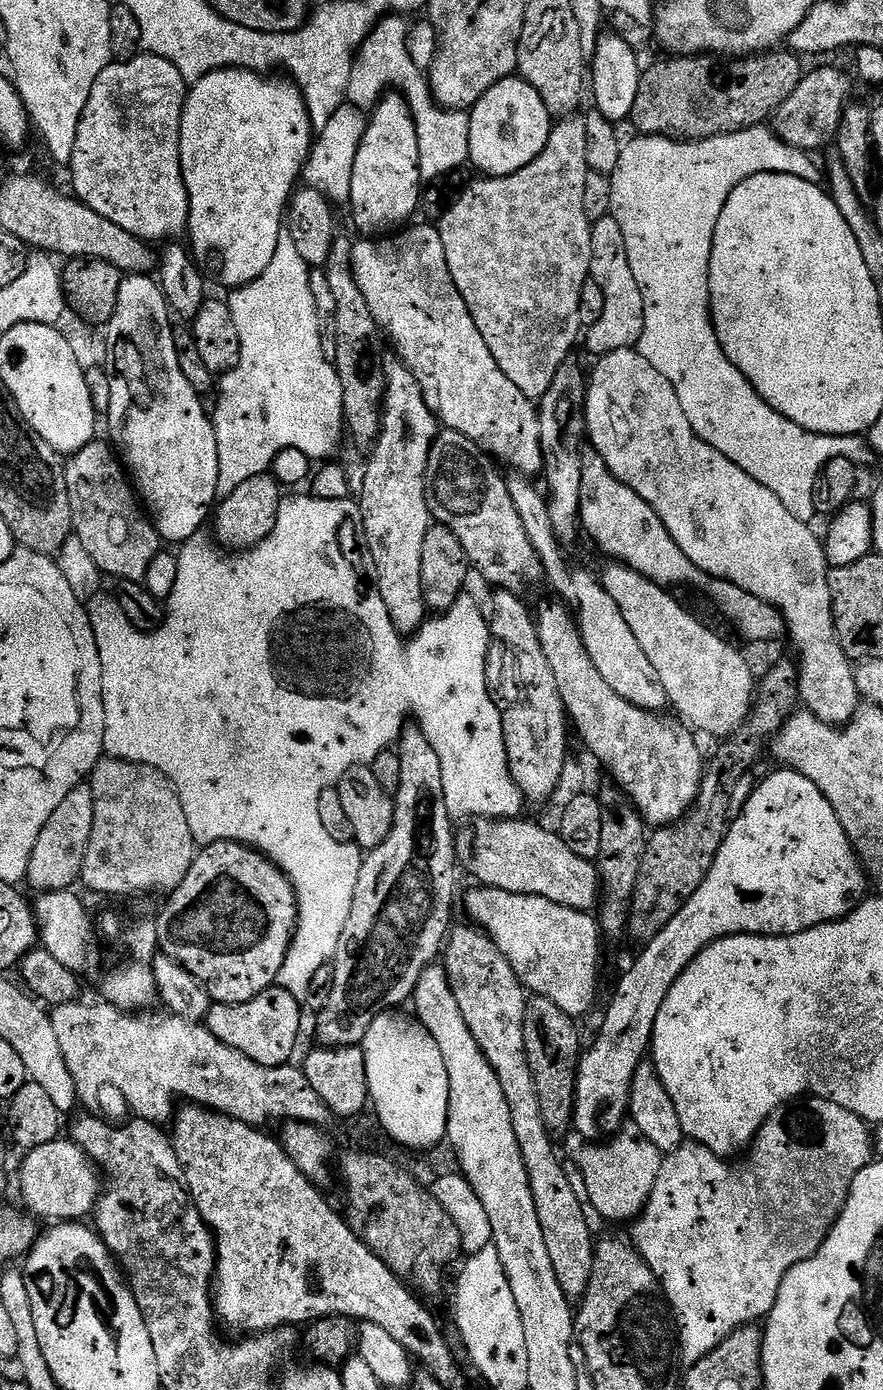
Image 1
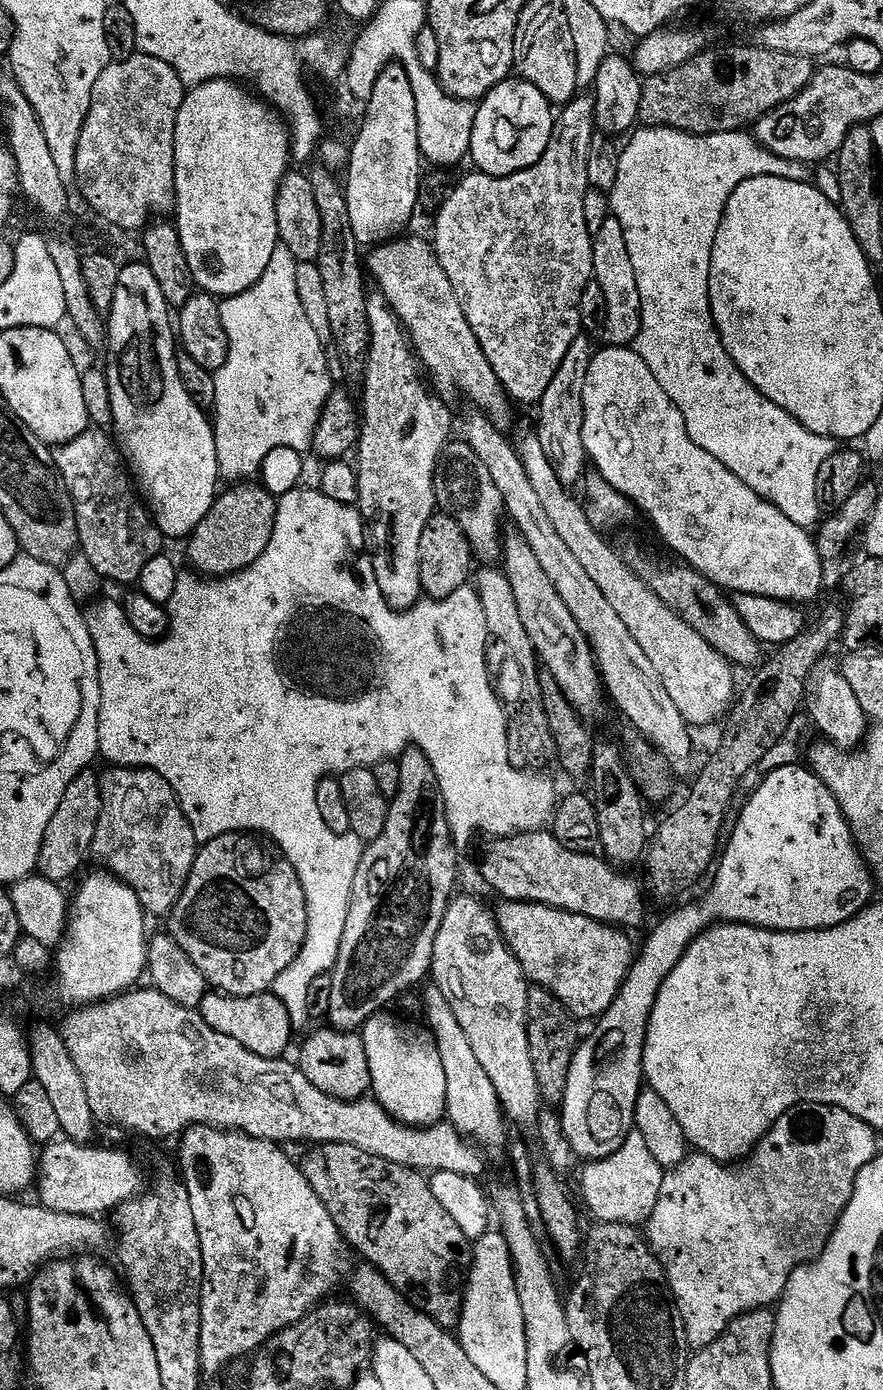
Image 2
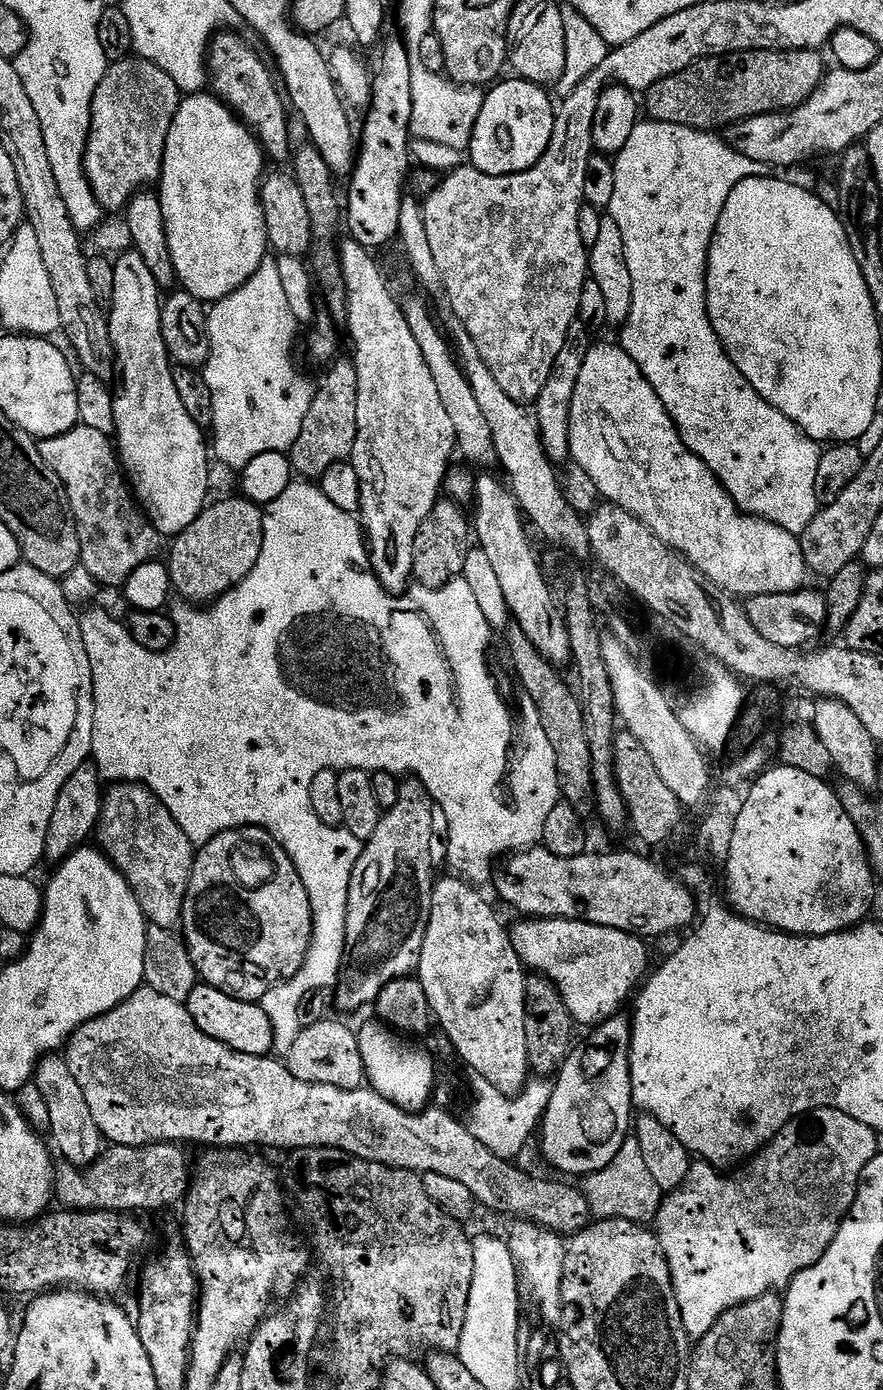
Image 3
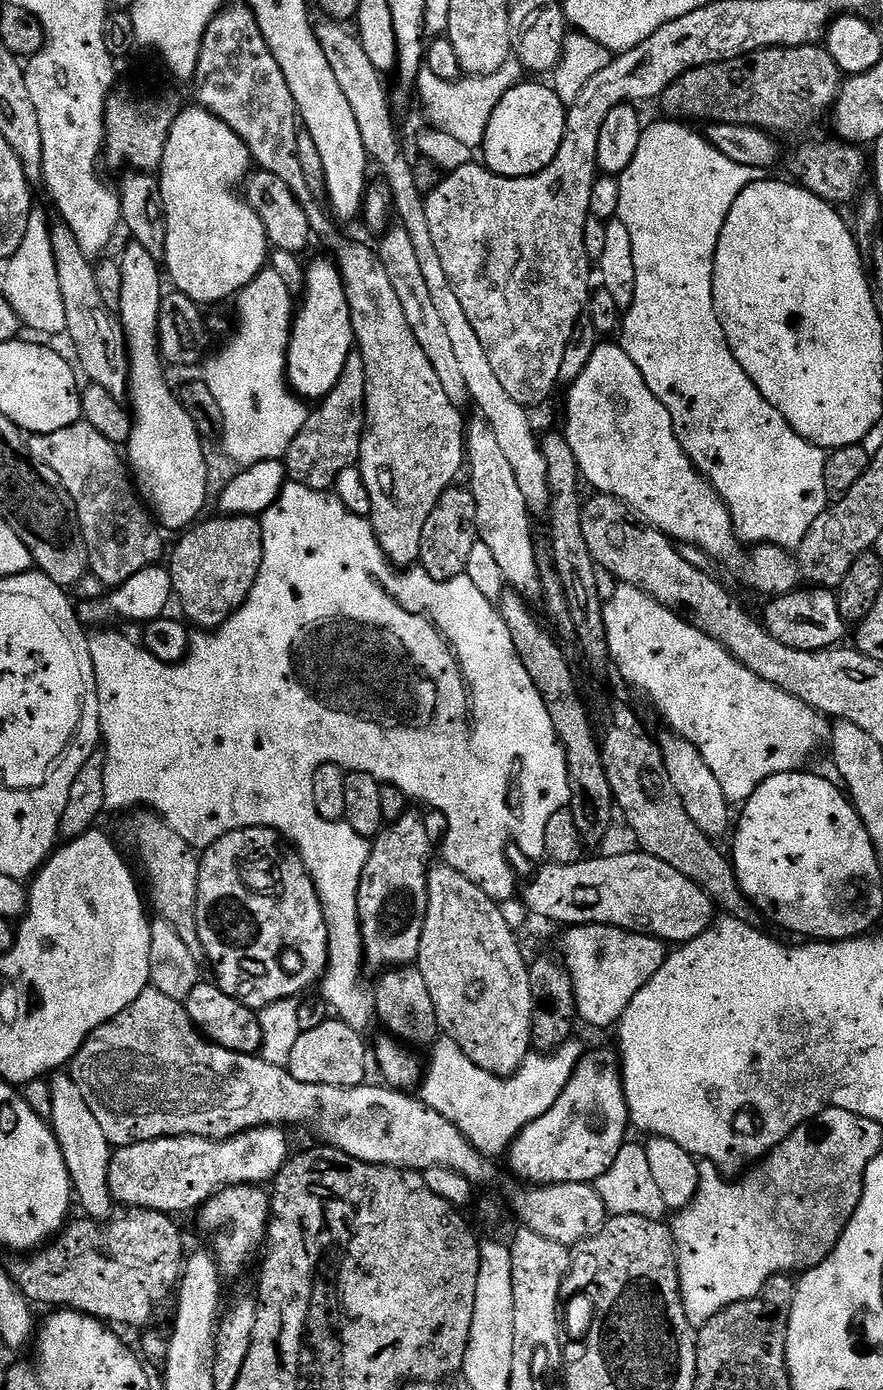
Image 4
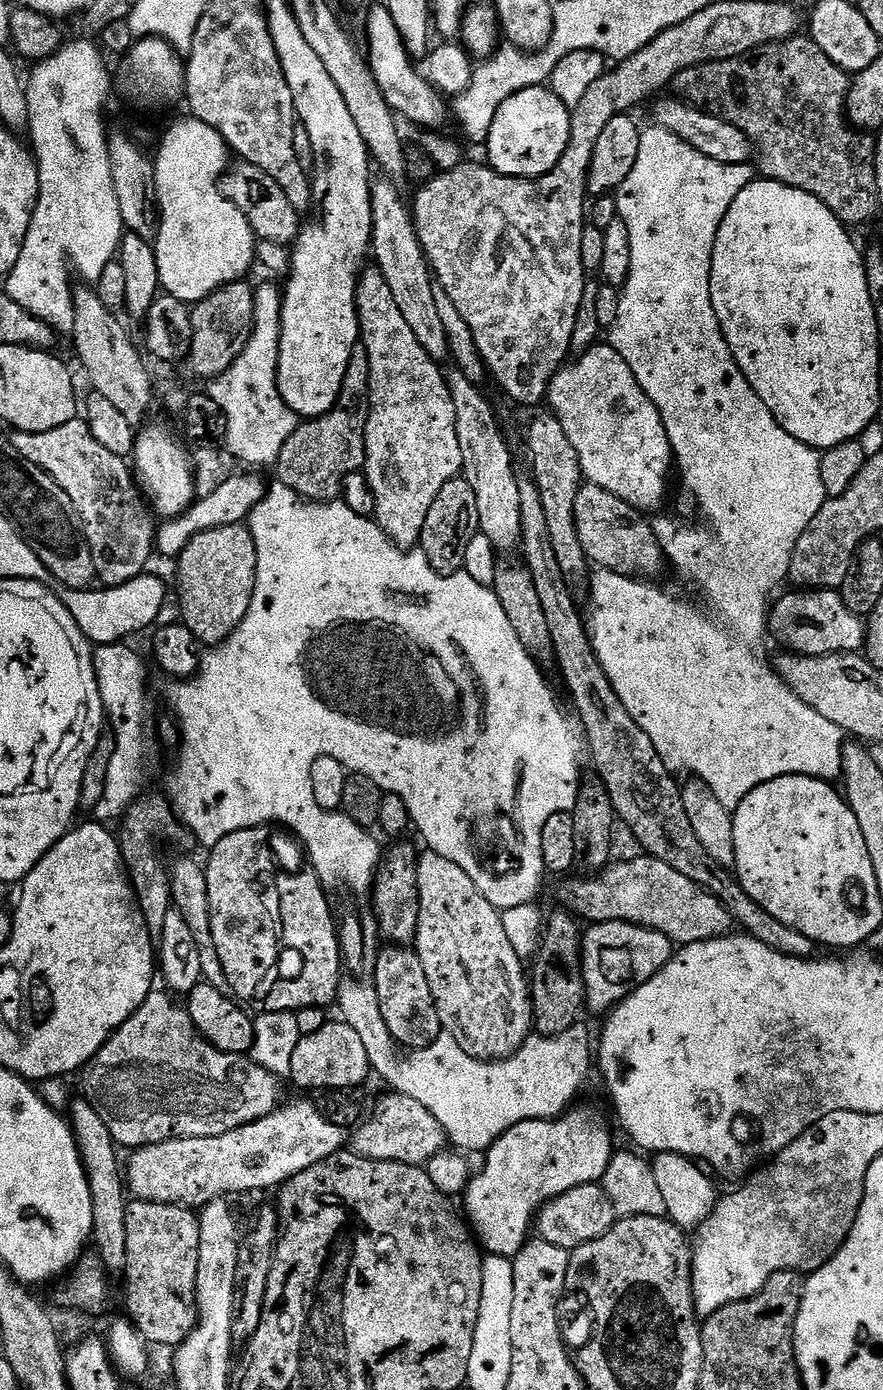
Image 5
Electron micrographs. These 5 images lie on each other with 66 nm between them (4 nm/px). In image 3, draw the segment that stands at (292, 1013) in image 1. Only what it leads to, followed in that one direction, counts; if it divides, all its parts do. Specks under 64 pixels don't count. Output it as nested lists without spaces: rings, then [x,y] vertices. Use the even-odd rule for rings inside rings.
[[[200,982],[186,1001],[188,1013],[194,1018],[198,1030],[210,1038],[233,1048],[235,1052],[251,1056],[266,1056],[274,1048],[274,1030],[266,1014],[263,1003],[250,1000],[236,1000],[233,996],[222,994],[217,988]]]

